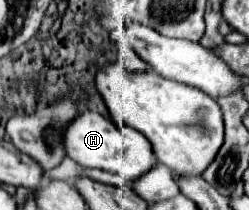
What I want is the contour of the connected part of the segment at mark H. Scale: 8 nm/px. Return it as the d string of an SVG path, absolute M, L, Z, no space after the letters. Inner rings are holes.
M86 109L84 115L78 115L78 119L70 123L64 135L64 145L66 145L66 155L72 157L76 163L80 163L84 169L96 167L110 173L118 173L130 183L130 187L134 185L134 179L140 179L140 175L146 175L146 171L150 171L154 163L158 163L150 147L150 141L140 131L120 125L118 121L106 119L90 109Z

